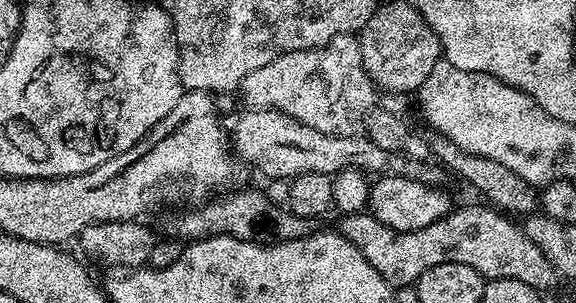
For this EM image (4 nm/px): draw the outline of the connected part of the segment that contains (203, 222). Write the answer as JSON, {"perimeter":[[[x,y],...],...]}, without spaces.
{"perimeter":[[[243,188],[240,192],[224,191],[216,195],[208,204],[195,208],[192,212],[183,212],[175,220],[174,235],[179,238],[186,238],[194,242],[202,240],[204,236],[218,236],[226,234],[236,236],[242,240],[252,239],[251,228],[259,228],[271,220],[271,228],[276,232],[279,240],[296,240],[308,235],[309,221],[300,216],[294,216],[292,212],[271,208],[271,200],[263,192],[254,192],[251,188]]]}

